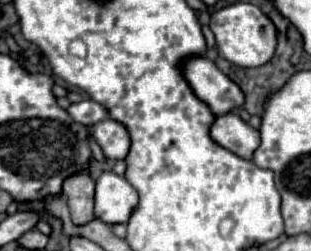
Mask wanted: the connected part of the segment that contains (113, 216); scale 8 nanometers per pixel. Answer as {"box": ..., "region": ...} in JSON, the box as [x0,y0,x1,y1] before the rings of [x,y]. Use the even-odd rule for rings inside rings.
{"box":[96,172,138,224],"region":[[[104,172],[96,182],[96,218],[106,224],[126,224],[138,208],[134,186],[114,172]]]}

